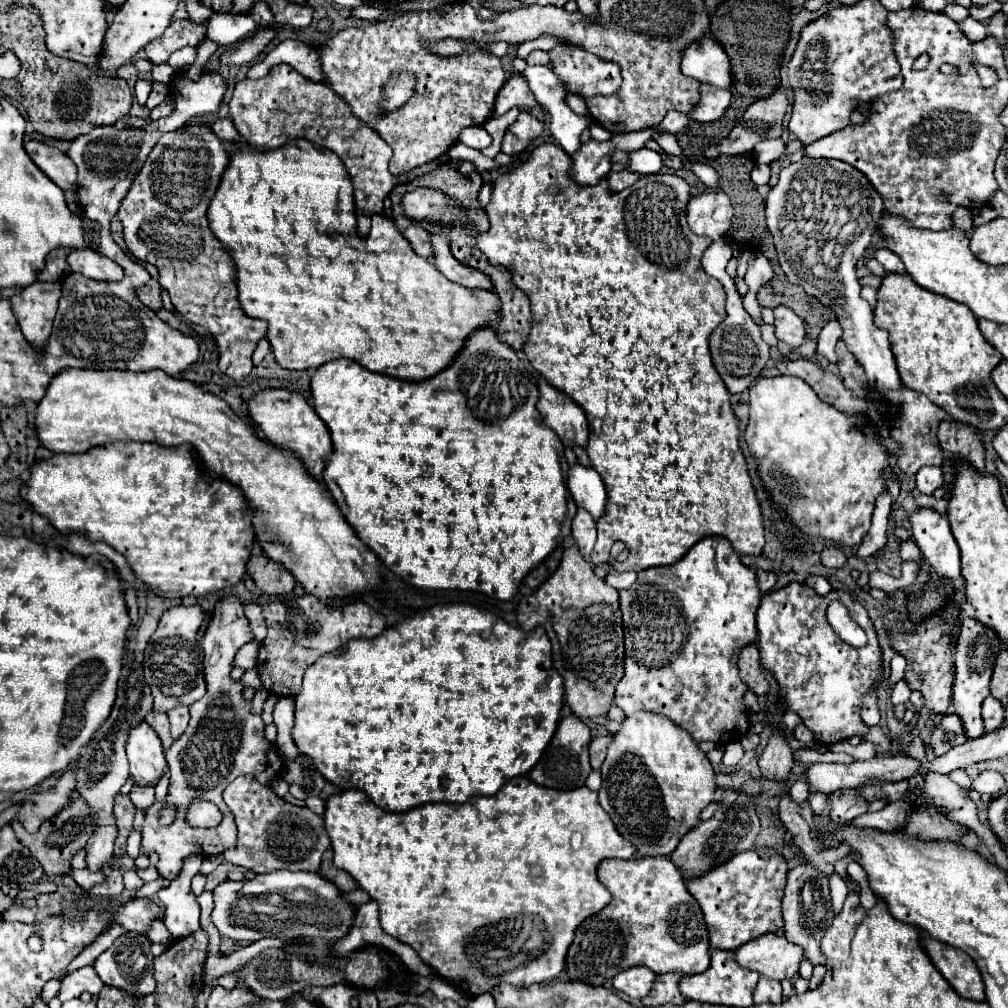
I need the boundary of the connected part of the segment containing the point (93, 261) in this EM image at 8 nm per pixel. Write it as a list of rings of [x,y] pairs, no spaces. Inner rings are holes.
[[[91,247],[81,249],[81,251],[71,251],[67,257],[67,263],[71,265],[73,271],[79,271],[89,279],[113,279],[115,281],[123,277],[123,269],[115,261],[99,255]]]

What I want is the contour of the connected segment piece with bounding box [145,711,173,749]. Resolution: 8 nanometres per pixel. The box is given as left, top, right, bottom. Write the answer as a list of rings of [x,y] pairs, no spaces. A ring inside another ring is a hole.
[[[149,711],[145,721],[155,729],[155,733],[159,735],[161,743],[163,743],[163,749],[167,749],[171,743],[173,743],[173,737],[169,733],[169,719],[165,713],[157,713],[157,711]]]

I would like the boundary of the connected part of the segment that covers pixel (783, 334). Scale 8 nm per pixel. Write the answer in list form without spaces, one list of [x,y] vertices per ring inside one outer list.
[[[775,307],[775,337],[779,341],[785,341],[791,347],[799,347],[805,337],[805,323],[789,309],[789,307]]]

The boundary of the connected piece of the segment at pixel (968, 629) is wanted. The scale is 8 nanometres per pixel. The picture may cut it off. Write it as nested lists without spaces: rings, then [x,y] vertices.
[[[963,619],[959,641],[955,647],[955,683],[953,683],[953,707],[961,717],[967,739],[977,739],[983,735],[983,719],[981,719],[981,703],[989,695],[989,681],[993,673],[993,663],[1001,651],[1001,641],[995,631],[989,631],[975,619]]]

